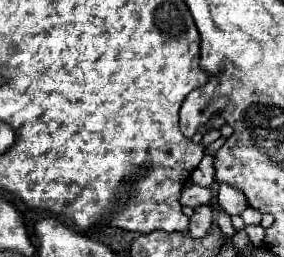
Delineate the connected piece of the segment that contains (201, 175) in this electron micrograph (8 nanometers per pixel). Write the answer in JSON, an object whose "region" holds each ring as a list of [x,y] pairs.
{"region":[[[204,154],[204,158],[202,158],[202,162],[198,164],[196,170],[190,175],[190,180],[192,184],[210,187],[214,182],[214,156],[210,156],[210,154]]]}

